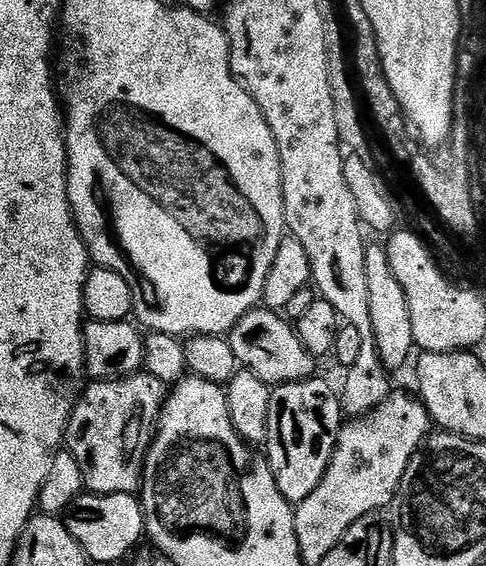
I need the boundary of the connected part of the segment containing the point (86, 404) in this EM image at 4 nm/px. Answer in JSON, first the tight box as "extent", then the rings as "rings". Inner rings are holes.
{"extent":[64,371,167,495],"rings":[[[148,371],[134,373],[132,377],[121,377],[118,381],[90,380],[88,384],[86,384],[81,398],[77,400],[77,406],[73,409],[73,413],[69,417],[69,426],[67,426],[65,429],[64,444],[67,446],[67,452],[69,452],[71,455],[75,455],[75,463],[79,463],[79,471],[83,471],[83,479],[85,480],[85,487],[88,492],[111,495],[112,493],[136,494],[138,490],[140,490],[143,480],[142,474],[140,472],[129,473],[129,460],[131,460],[133,457],[133,461],[135,464],[137,464],[137,467],[144,466],[147,443],[152,442],[153,440],[157,418],[160,414],[161,406],[165,404],[166,396],[167,386],[159,379],[155,379],[155,375],[151,375],[148,373]]]}

